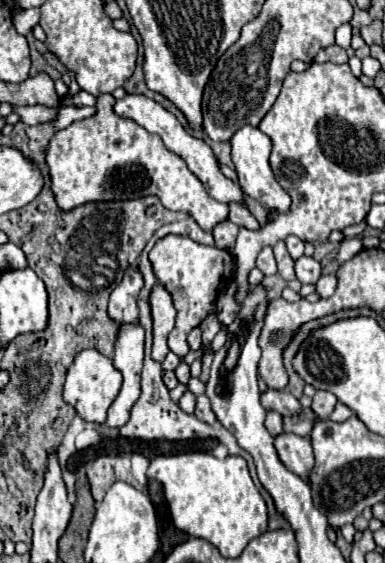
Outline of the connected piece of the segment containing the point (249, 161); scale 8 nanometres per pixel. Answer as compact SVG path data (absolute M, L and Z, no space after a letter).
M244 126L240 128L232 140L232 162L236 166L236 172L238 172L238 180L240 180L240 186L244 188L244 192L258 200L264 208L268 208L270 212L288 212L290 210L290 196L288 192L274 180L274 174L270 170L270 162L268 162L268 156L270 156L270 148L272 148L272 142L268 140L268 136L264 136L258 128L252 128L252 126Z

